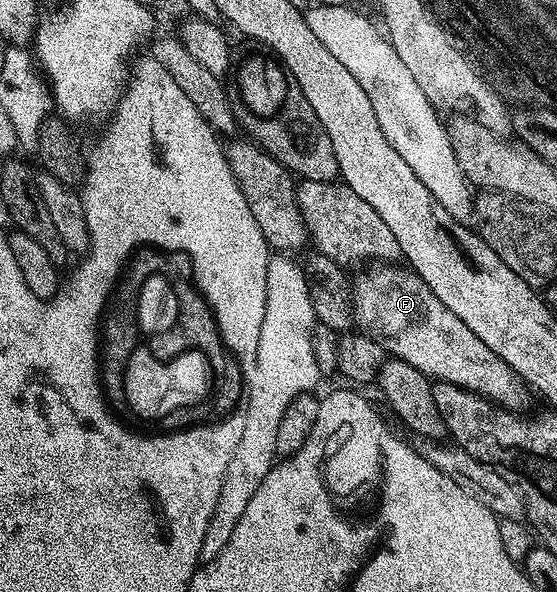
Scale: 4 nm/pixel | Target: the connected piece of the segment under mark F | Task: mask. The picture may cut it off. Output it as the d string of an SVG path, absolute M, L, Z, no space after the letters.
M372 265L364 270L368 269L351 280L354 323L363 334L382 345L391 358L406 361L433 381L458 385L508 411L525 410L534 395L522 376L472 332L462 317L450 313L422 277L404 265Z

